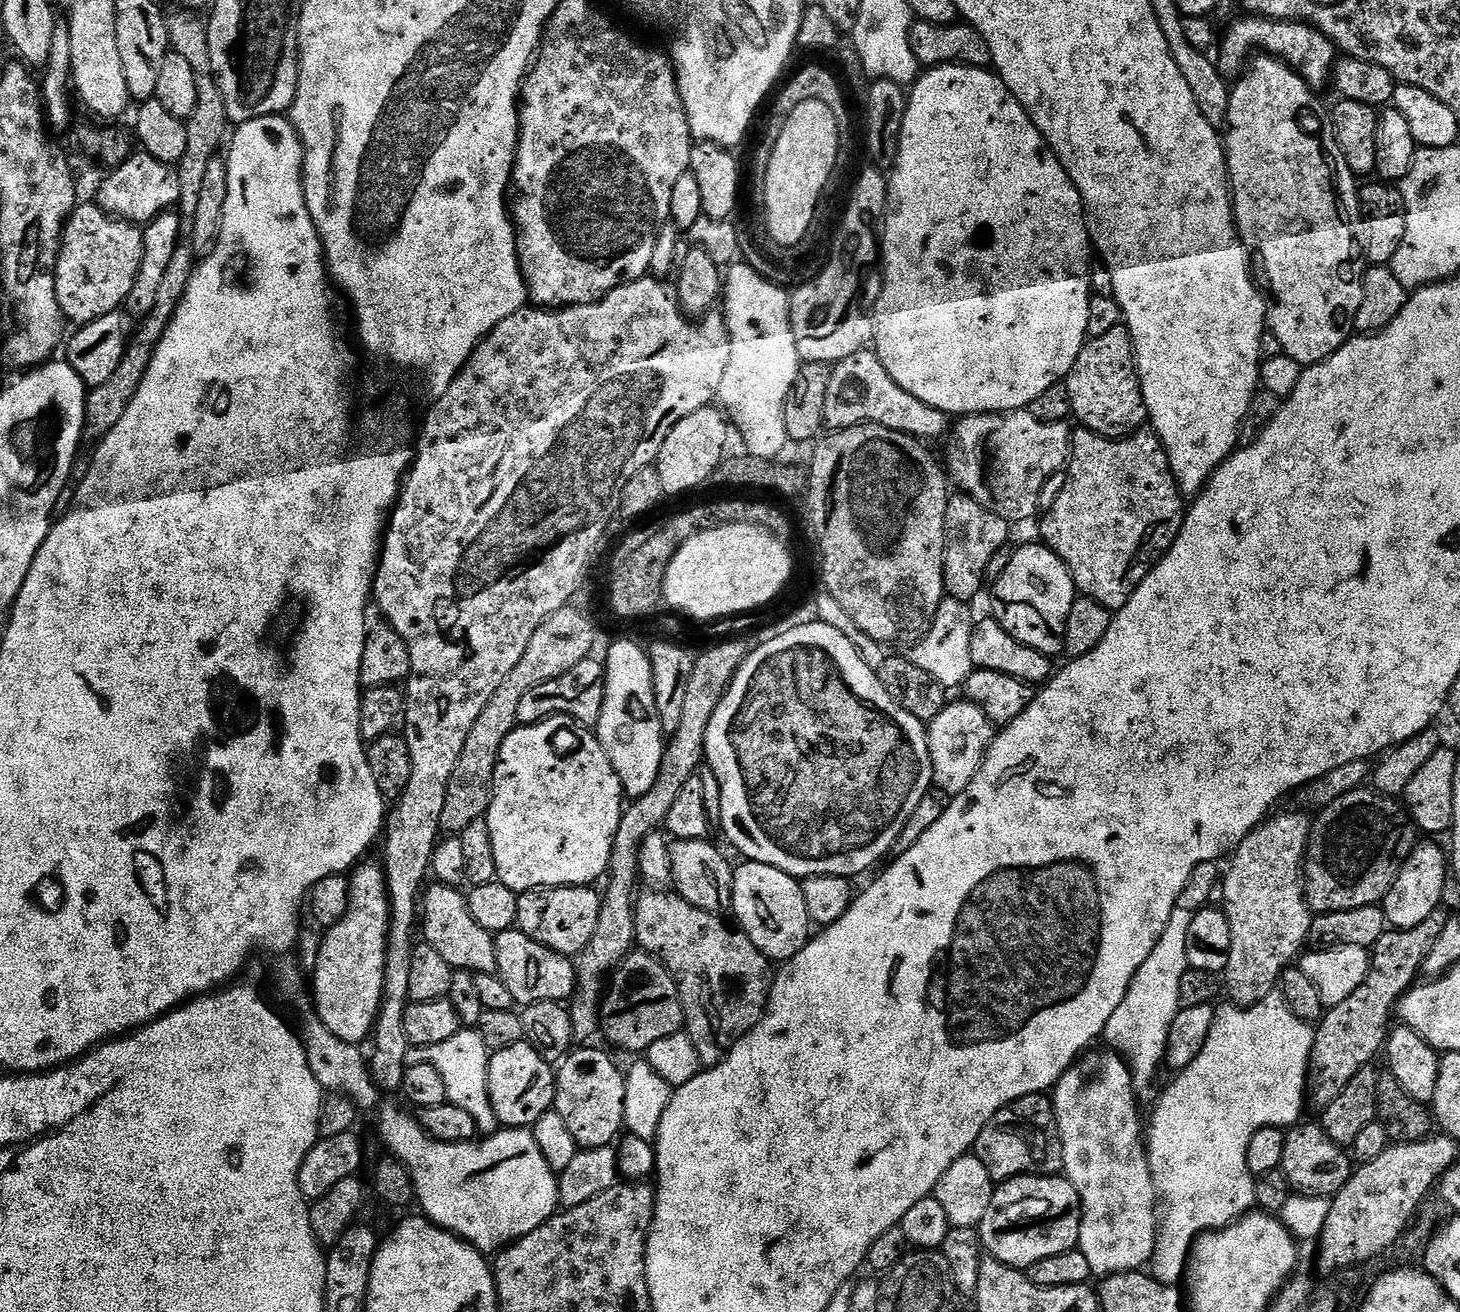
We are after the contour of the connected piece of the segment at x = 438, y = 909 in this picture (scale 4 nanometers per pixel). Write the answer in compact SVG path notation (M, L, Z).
M439 882L429 885L421 895L420 930L423 941L433 946L452 969L470 970L494 974L497 966L496 946L493 935L482 930L472 918L467 908L467 899L457 887Z

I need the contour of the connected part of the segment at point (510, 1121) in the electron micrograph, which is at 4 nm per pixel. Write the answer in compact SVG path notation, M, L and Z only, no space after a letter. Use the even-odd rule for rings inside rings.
M527 1042L511 1044L493 1052L488 1057L488 1097L492 1103L491 1115L496 1115L504 1123L501 1125L505 1129L535 1125L536 1120L553 1107L556 1098L556 1074L553 1065L544 1060L539 1051Z

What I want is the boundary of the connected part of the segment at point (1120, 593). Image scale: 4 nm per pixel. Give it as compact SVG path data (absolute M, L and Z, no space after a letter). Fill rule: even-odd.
M1077 427L1072 432L1072 447L1070 449L1070 459L1066 465L1068 477L1064 480L1064 485L1060 488L1060 493L1056 496L1056 501L1048 508L1048 513L1044 516L1044 521L1040 524L1040 532L1043 543L1048 549L1070 570L1072 580L1076 584L1076 591L1079 595L1089 596L1094 602L1106 606L1110 610L1115 610L1126 606L1134 594L1136 587L1146 578L1146 574L1161 560L1170 550L1170 546L1178 538L1178 534L1184 525L1184 513L1186 511L1186 500L1182 495L1179 486L1170 466L1170 458L1162 446L1162 442L1157 438L1155 432L1151 430L1141 430L1132 436L1125 436L1123 440L1108 440L1105 436L1100 436L1096 432L1089 432L1087 428Z

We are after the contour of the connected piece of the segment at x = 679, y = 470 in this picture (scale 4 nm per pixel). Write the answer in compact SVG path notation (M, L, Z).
M716 406L694 410L694 414L686 414L686 418L682 418L682 422L666 434L666 442L662 442L662 450L656 455L654 467L662 482L662 490L669 497L704 488L716 468L726 459L724 447L728 444L730 424L726 416L724 421L723 415L725 413Z

